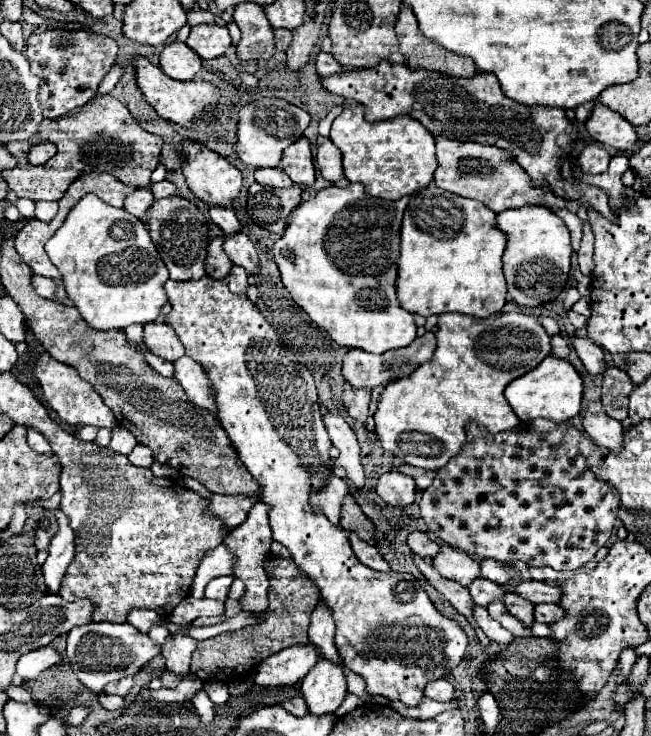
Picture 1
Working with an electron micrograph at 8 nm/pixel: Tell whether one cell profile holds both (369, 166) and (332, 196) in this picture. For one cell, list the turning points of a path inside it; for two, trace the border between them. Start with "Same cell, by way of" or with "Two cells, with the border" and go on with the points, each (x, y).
Two cells, with the border (350, 182), (362, 183), (365, 186), (365, 191), (371, 197), (376, 197), (379, 199), (396, 201), (408, 196)

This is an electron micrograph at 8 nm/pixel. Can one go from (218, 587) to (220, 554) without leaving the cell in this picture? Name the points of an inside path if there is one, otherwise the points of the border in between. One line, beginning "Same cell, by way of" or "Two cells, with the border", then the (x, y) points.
Two cells, with the border (204, 597), (205, 587), (207, 586), (207, 583), (211, 581), (211, 579), (232, 573)

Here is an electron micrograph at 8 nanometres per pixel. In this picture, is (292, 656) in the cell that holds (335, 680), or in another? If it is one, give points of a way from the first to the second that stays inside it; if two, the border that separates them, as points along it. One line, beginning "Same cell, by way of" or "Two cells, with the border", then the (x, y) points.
Two cells, with the border (300, 682), (305, 678), (305, 675), (307, 675), (307, 673), (309, 673), (309, 671), (317, 664), (318, 658), (320, 656)

